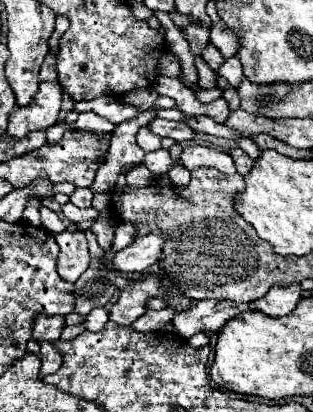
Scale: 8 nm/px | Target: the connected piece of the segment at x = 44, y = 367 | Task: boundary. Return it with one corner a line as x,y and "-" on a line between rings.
41,342
41,354
39,356
41,356
41,372
39,372
41,378
47,376
47,374
57,372
61,362
63,362
59,350
51,342

